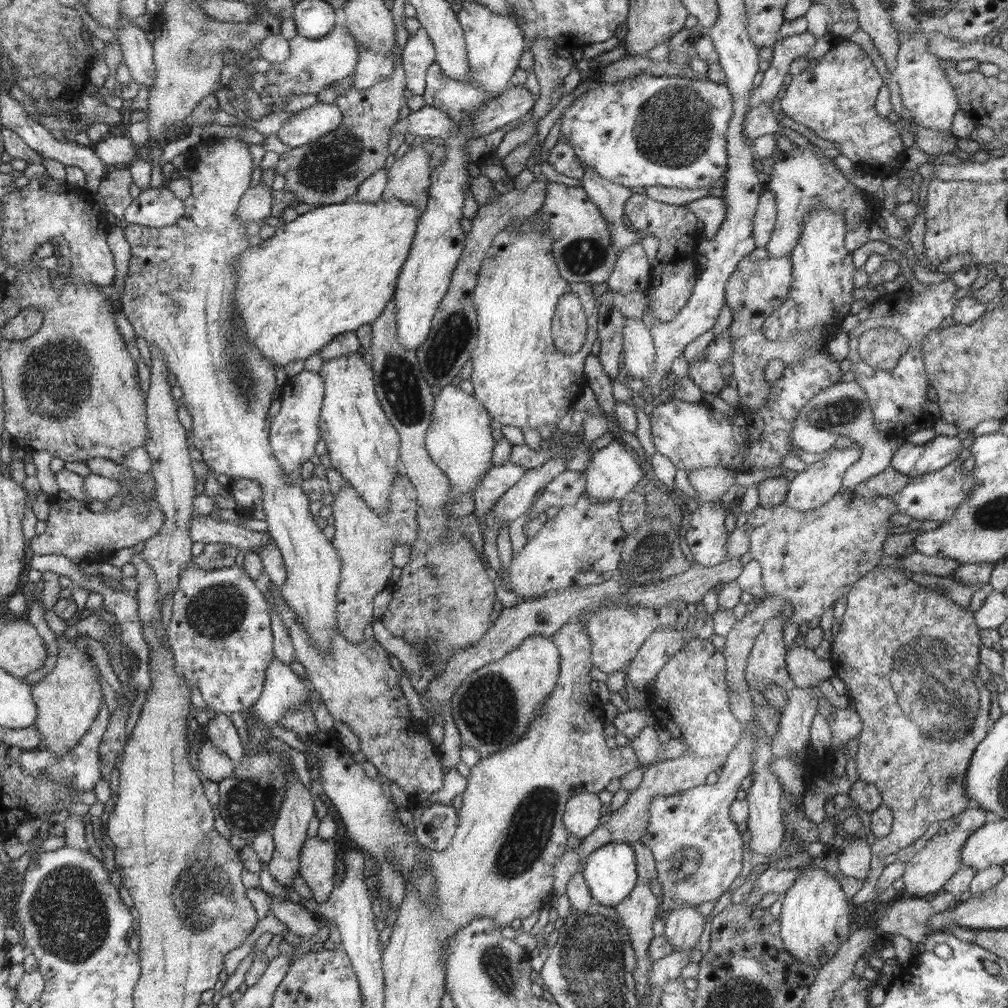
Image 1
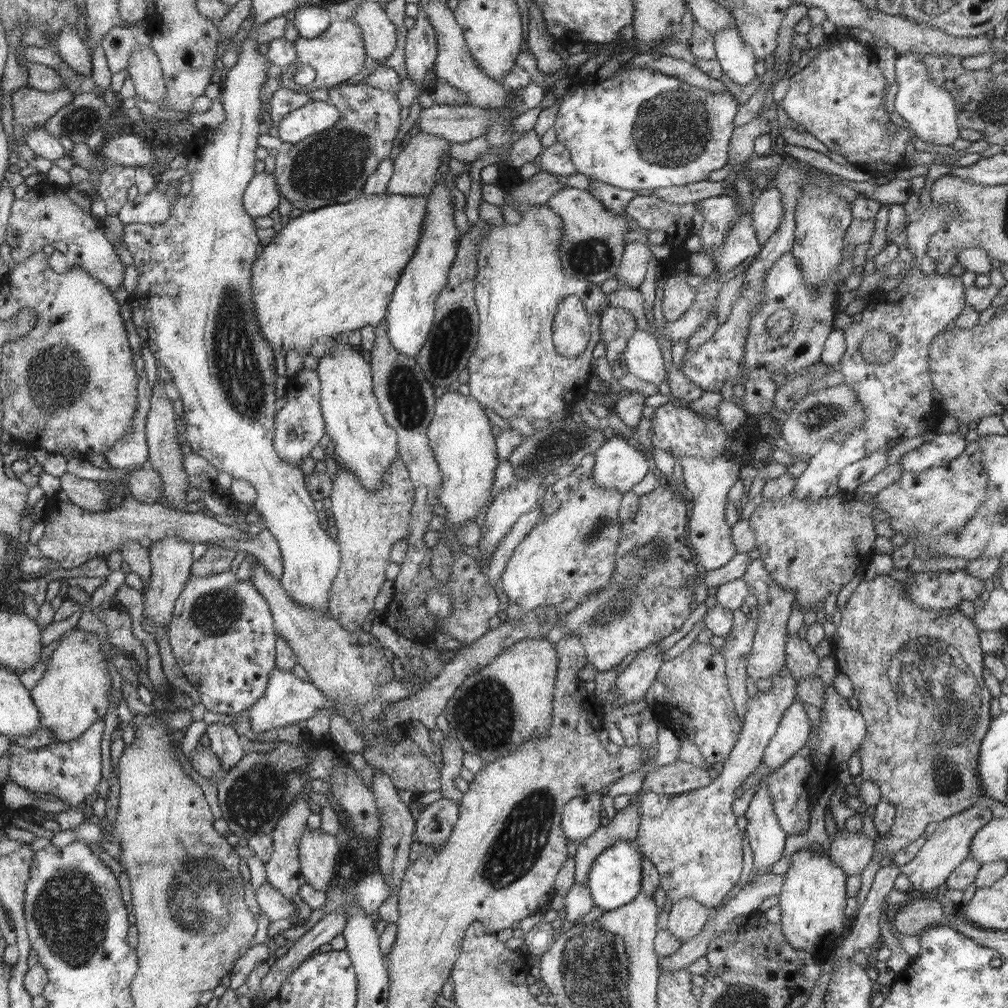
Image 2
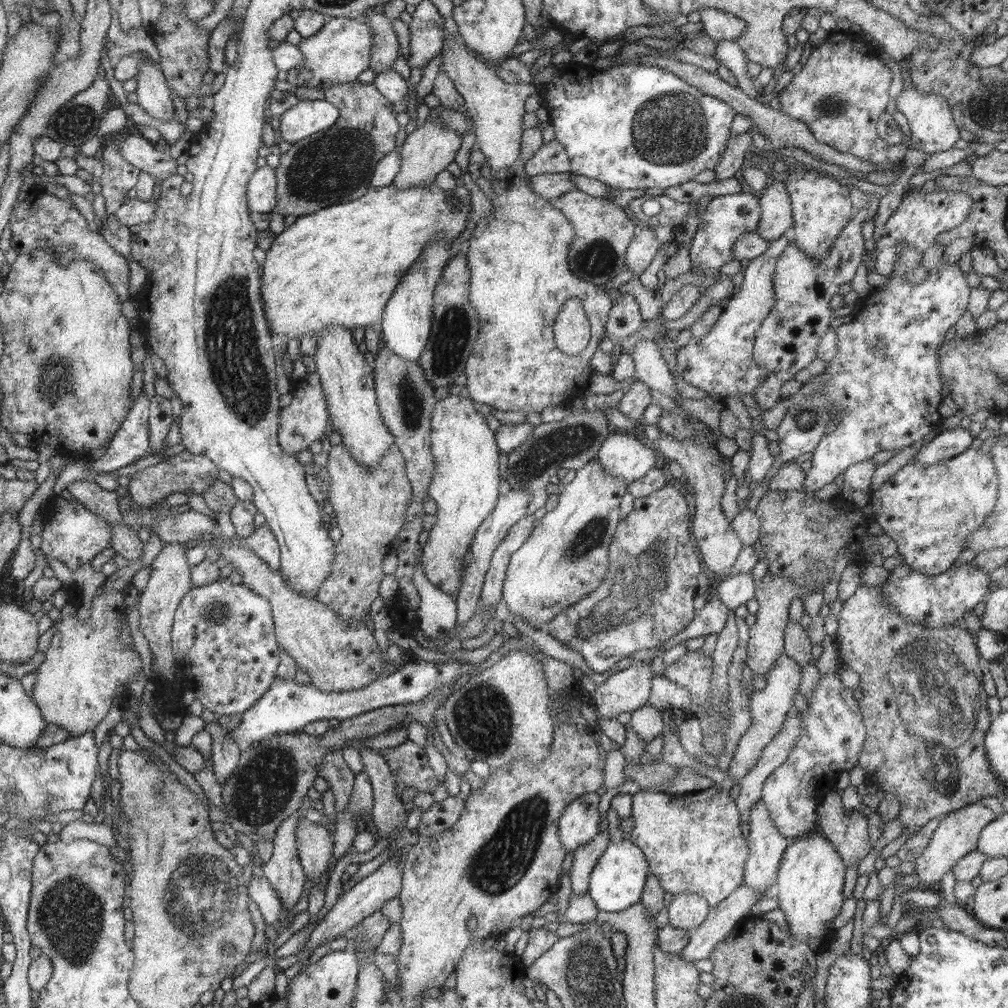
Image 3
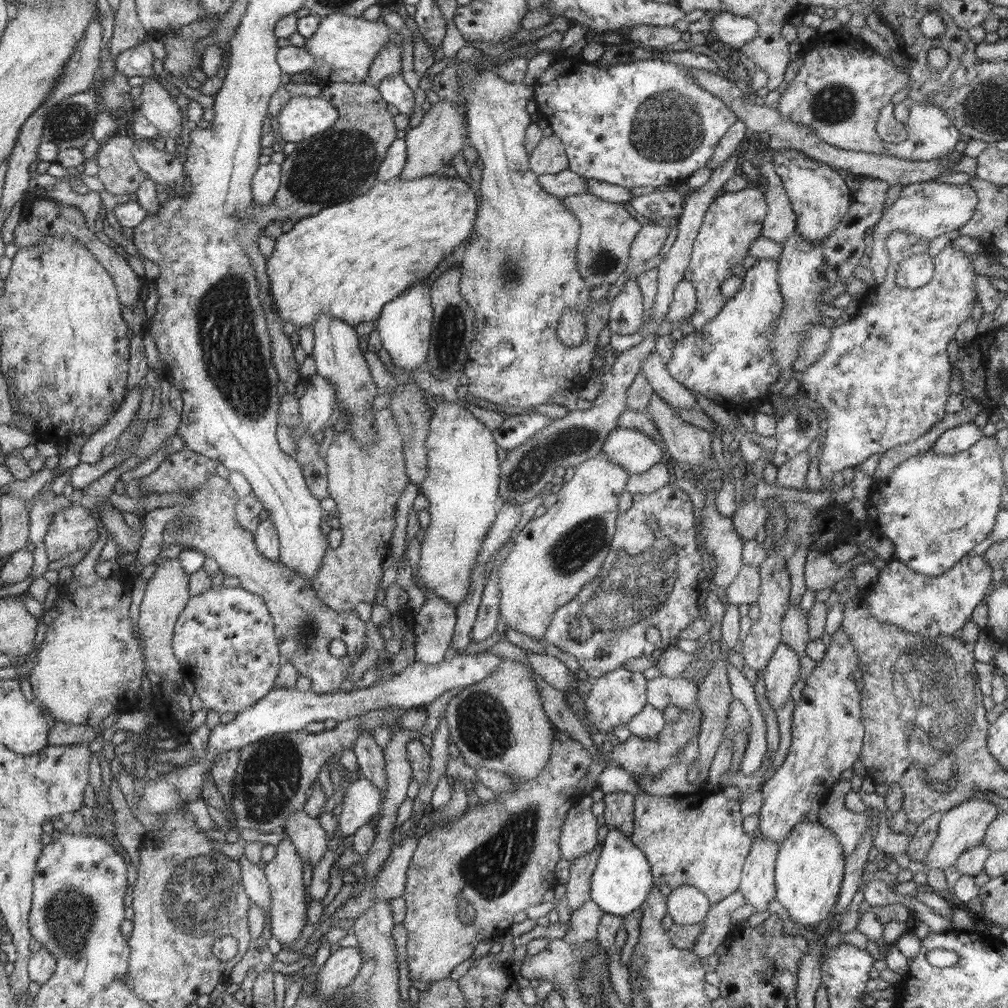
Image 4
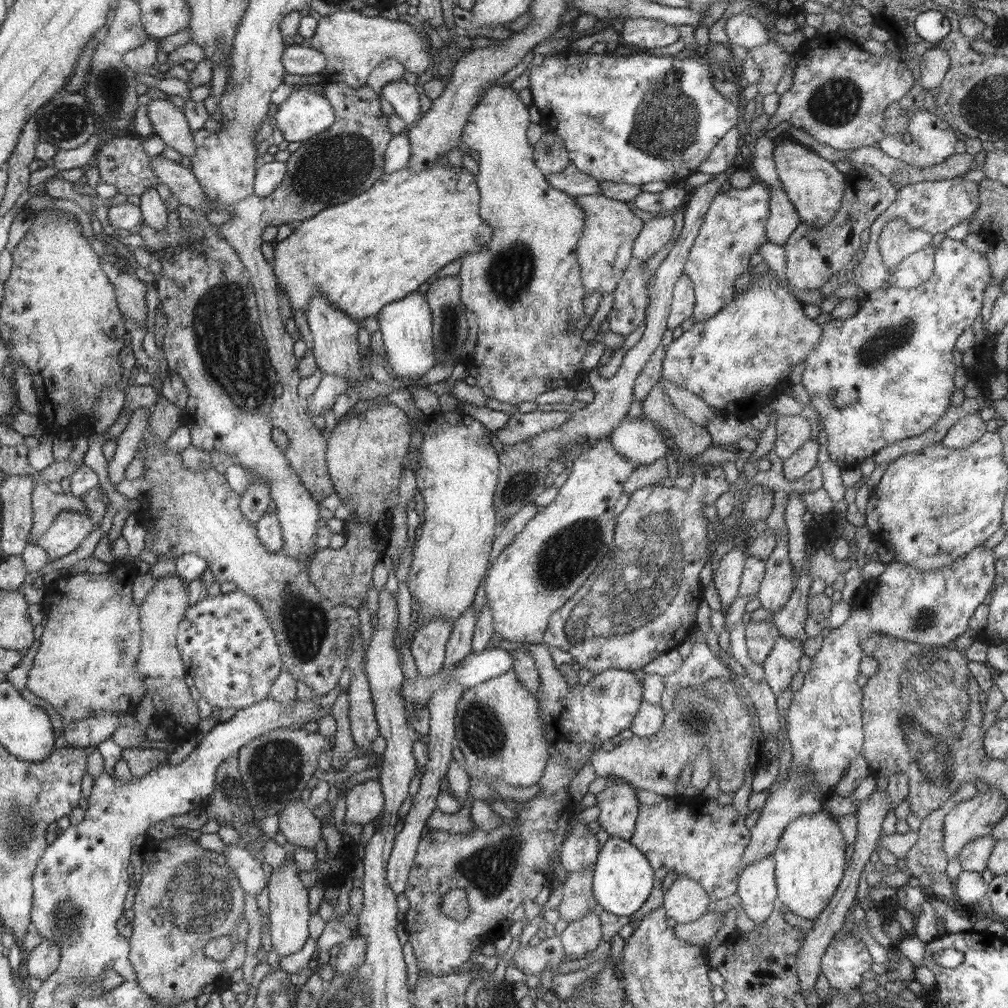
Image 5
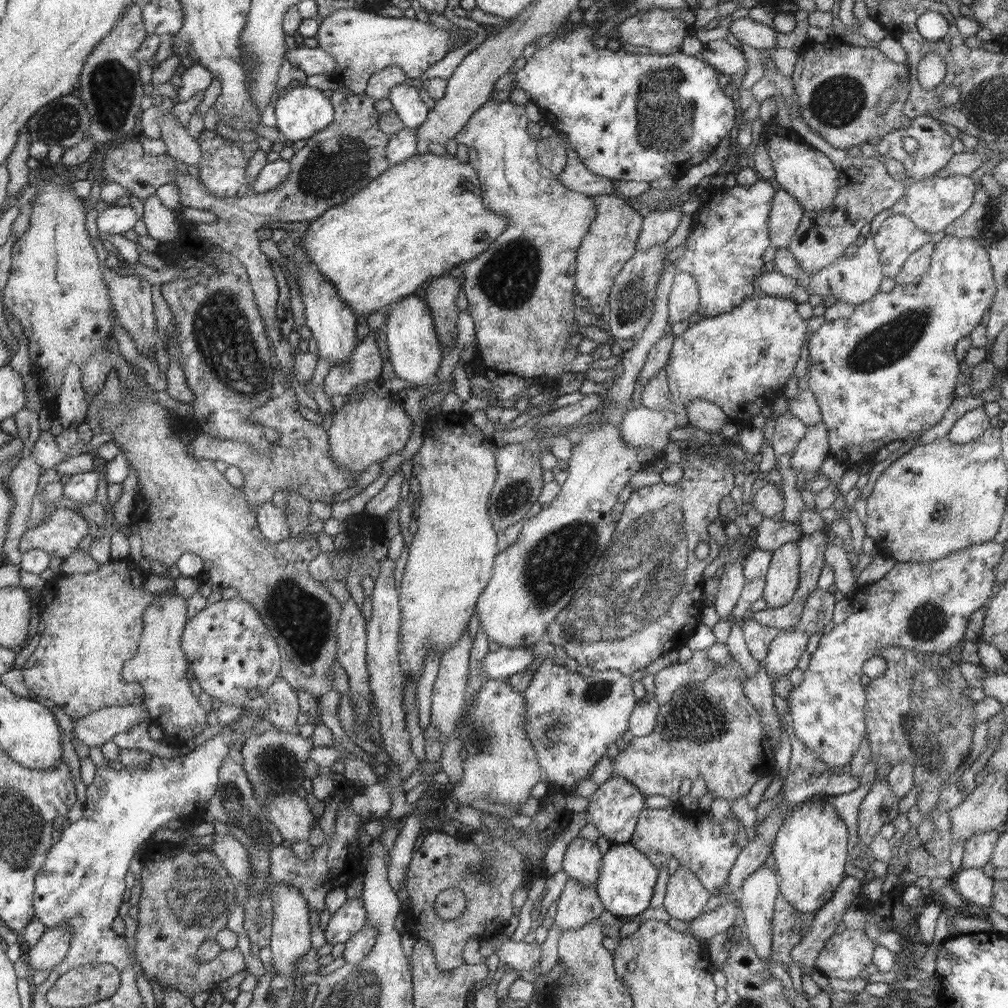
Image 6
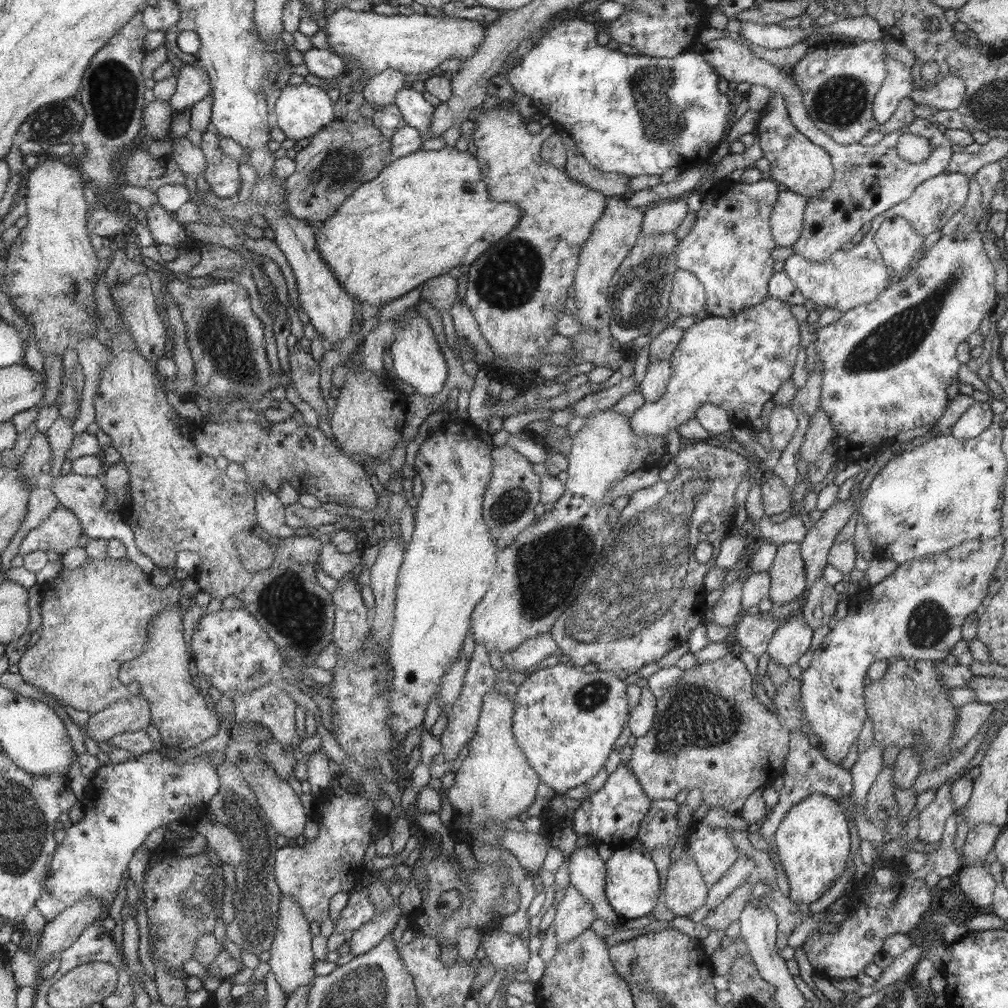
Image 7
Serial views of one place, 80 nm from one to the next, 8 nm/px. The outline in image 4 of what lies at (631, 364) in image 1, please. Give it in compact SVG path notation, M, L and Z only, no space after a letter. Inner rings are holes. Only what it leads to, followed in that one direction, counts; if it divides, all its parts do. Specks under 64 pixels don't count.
M656 350L644 357L640 365L640 372L650 383L653 392L659 394L670 406L685 409L693 409L699 406L694 392L680 384L668 372L665 361Z

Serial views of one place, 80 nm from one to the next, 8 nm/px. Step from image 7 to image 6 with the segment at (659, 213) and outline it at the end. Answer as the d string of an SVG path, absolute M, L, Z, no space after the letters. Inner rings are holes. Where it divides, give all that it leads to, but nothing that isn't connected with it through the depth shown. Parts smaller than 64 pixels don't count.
M679 206L653 211L644 217L637 250L648 250L661 242L666 242L674 234L681 217L682 207Z

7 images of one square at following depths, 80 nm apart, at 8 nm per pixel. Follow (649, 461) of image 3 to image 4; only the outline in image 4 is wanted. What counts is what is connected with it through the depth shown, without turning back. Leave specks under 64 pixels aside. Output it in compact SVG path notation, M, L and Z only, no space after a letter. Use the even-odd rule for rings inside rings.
M617 427L606 437L604 444L602 444L601 452L607 456L608 460L624 468L629 476L640 474L662 461L662 448L660 448L658 444L654 444L652 439L653 438L648 438L646 434L642 434L640 431Z

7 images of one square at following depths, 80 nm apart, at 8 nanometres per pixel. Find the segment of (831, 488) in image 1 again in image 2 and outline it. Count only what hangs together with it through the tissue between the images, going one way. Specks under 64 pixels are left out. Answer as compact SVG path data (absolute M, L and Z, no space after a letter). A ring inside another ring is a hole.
M912 266L908 275L901 278L898 287L895 286L892 290L878 290L871 299L867 300L866 308L861 312L863 314L862 319L859 322L852 322L851 325L842 330L846 352L839 364L842 367L842 374L845 376L844 383L850 385L859 396L866 418L859 428L851 430L850 437L844 443L838 444L829 440L814 456L811 456L807 468L796 479L796 484L790 492L797 502L816 502L826 496L828 487L838 482L838 475L848 464L862 460L879 446L894 446L913 436L931 436L935 433L935 428L943 418L944 412L943 410L938 411L939 403L932 397L933 384L929 375L929 346L934 337L939 332L946 331L948 323L952 322L966 306L965 288L966 286L962 284L959 276L939 274L937 271L932 275L924 275L924 273L918 272L918 266ZM874 329L883 331L886 335L894 335L894 340L898 342L898 349L894 351L893 359L886 364L866 362L860 351L862 338L868 334L867 332Z

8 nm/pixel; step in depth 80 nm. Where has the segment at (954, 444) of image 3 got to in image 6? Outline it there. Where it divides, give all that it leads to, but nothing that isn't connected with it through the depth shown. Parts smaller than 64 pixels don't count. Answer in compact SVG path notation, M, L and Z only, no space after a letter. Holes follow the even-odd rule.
M984 405L973 408L954 423L953 429L950 430L947 437L954 444L966 444L976 440L991 426L990 419L984 411Z

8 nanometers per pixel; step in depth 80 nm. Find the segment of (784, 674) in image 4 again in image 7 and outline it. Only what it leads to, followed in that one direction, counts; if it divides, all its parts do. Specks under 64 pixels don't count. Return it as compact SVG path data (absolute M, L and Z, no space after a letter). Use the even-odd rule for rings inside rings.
M795 614L783 622L772 636L771 646L767 648L766 654L776 664L792 666L809 651L813 631L802 616Z

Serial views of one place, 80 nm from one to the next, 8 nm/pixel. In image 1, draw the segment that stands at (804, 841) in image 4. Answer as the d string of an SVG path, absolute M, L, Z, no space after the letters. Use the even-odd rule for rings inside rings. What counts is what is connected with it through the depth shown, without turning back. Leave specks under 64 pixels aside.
M811 864L808 868L802 867L798 869L801 870L801 874L797 876L794 884L791 884L791 887L781 896L780 934L784 948L796 960L799 960L802 964L809 964L814 968L819 968L836 956L842 943L850 936L850 920L855 917L850 912L846 894L842 891L840 883L835 877L832 877L824 869L811 867Z

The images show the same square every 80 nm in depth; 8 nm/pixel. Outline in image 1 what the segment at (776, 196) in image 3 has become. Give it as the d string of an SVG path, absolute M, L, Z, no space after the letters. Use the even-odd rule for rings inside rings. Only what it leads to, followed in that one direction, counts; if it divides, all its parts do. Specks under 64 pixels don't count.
M764 189L753 217L753 237L756 247L766 247L778 220L778 200L772 191Z

